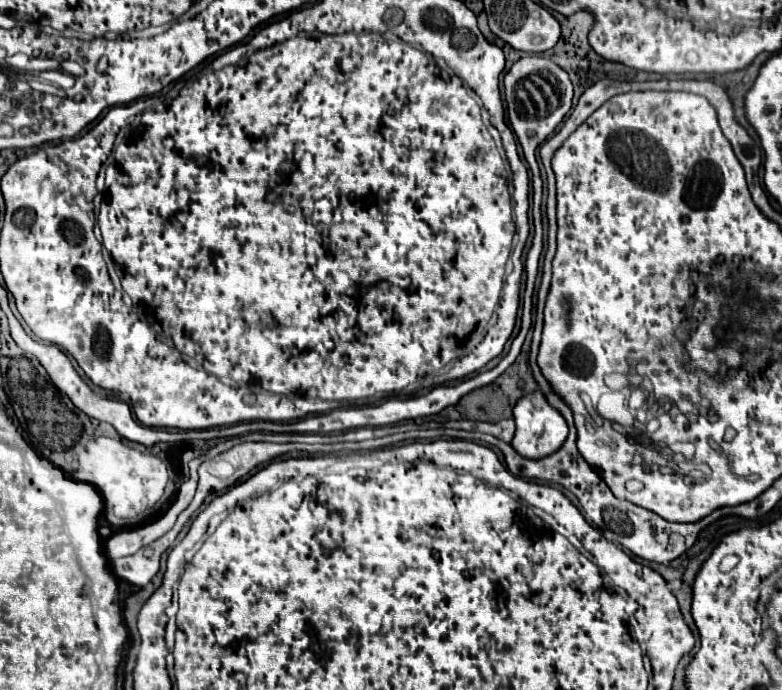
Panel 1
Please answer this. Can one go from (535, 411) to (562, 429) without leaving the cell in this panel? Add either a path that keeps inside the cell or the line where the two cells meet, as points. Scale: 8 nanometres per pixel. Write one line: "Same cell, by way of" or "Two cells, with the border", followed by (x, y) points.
Same cell, by way of (550, 415)

